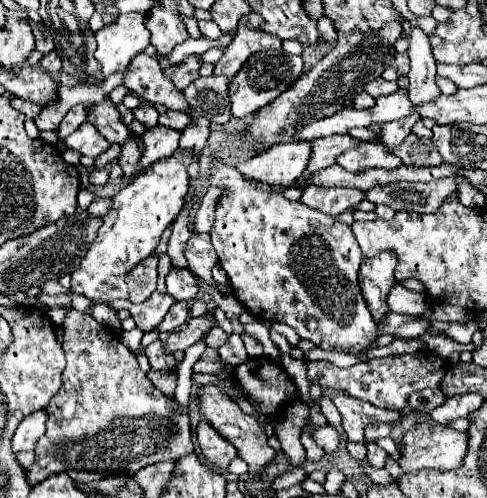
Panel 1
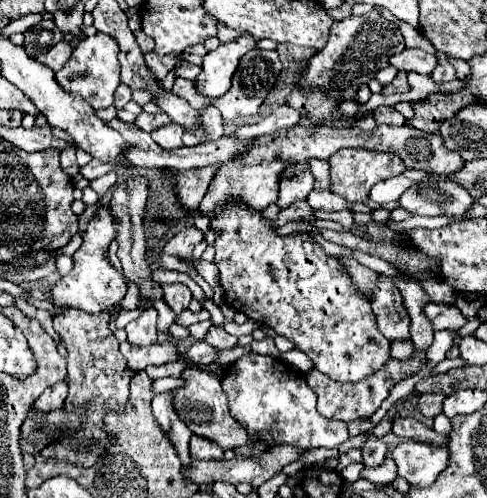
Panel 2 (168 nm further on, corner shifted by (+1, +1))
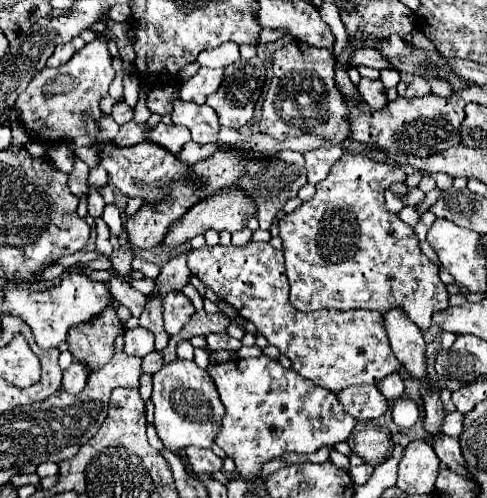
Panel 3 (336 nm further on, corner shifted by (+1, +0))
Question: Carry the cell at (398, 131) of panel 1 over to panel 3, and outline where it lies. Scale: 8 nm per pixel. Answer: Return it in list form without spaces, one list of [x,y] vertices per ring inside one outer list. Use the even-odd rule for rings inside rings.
[[[361,78],[361,82],[357,84],[357,90],[361,92],[363,100],[369,104],[371,110],[385,110],[389,100],[385,96],[385,88],[381,84],[381,80],[365,80]]]

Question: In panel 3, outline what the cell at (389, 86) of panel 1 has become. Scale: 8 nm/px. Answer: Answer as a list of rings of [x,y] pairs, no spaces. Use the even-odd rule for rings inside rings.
[[[401,72],[401,80],[397,84],[397,92],[403,98],[413,98],[413,96],[427,96],[427,94],[431,94],[431,88],[429,88],[425,78],[421,78],[417,74]]]

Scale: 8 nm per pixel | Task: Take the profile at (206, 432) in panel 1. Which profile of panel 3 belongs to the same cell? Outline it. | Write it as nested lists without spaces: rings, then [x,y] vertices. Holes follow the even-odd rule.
[[[187,448],[189,466],[197,474],[213,474],[223,468],[223,458],[213,454],[213,450],[201,450],[201,448]]]

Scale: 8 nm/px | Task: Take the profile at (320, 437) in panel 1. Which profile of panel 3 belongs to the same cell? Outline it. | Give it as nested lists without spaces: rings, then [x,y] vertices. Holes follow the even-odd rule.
[[[267,356],[211,364],[209,374],[227,408],[223,428],[215,442],[233,458],[239,474],[245,478],[259,476],[259,464],[279,458],[285,452],[305,454],[343,442],[355,428],[355,420],[347,412],[343,412],[343,420],[335,416],[339,402],[333,392],[311,384],[311,380],[299,376],[295,370],[283,368]]]

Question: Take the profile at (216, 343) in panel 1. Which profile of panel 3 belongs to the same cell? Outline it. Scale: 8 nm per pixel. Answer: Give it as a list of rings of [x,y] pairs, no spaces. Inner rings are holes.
[[[225,332],[207,334],[205,340],[207,340],[207,346],[211,350],[239,350],[241,348],[241,342],[235,340],[235,338],[231,338],[231,336],[227,336]]]

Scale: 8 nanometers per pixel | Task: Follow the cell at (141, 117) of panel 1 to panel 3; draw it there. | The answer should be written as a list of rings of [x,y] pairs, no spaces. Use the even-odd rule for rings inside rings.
[[[117,102],[111,110],[111,116],[117,124],[127,124],[129,120],[133,120],[133,108],[127,106],[127,102]]]

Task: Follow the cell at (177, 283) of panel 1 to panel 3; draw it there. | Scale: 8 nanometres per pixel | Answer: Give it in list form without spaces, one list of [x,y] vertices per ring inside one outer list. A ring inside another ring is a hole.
[[[167,292],[163,296],[163,318],[165,318],[165,330],[169,336],[177,334],[185,324],[187,320],[191,318],[191,314],[195,312],[191,300],[183,294],[183,292]]]

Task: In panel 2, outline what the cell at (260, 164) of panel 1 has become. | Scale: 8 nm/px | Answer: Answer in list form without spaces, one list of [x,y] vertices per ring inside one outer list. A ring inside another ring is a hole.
[[[237,161],[225,163],[217,175],[211,187],[207,189],[207,195],[203,197],[203,203],[199,205],[199,215],[205,215],[209,219],[215,217],[215,209],[219,205],[225,205],[229,201],[241,201],[243,205],[251,207],[253,211],[261,211],[267,205],[277,201],[277,191],[279,191],[279,175],[287,167],[283,161],[263,161],[259,165],[243,165]]]

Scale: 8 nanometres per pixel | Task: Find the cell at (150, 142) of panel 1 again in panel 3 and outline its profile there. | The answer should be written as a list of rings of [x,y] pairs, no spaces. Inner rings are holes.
[[[161,122],[151,132],[151,142],[163,146],[165,150],[169,150],[173,154],[179,154],[183,144],[189,142],[189,140],[191,140],[191,132],[185,126],[175,126],[175,124],[173,126],[165,126]]]

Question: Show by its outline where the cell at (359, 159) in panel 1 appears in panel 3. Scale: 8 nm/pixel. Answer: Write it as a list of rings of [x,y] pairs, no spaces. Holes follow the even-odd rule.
[[[343,154],[333,166],[329,176],[317,184],[317,192],[309,202],[303,202],[293,214],[287,214],[285,218],[279,220],[279,236],[283,238],[283,254],[285,254],[285,270],[287,270],[287,278],[291,284],[291,304],[301,310],[301,312],[309,312],[309,310],[323,310],[323,308],[335,308],[335,310],[351,310],[351,308],[365,308],[365,310],[377,310],[377,312],[385,312],[389,306],[401,306],[405,310],[405,314],[425,332],[431,326],[431,314],[437,310],[447,308],[447,290],[445,284],[439,280],[437,274],[437,266],[419,250],[419,240],[413,232],[411,226],[403,224],[397,214],[389,212],[385,208],[385,200],[383,200],[383,192],[385,188],[389,188],[393,182],[403,182],[405,180],[405,172],[399,166],[391,166],[385,162],[375,162],[367,156],[353,156],[353,154]]]

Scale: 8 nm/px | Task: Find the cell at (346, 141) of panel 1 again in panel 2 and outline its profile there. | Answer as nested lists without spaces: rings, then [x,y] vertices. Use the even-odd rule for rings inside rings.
[[[295,163],[289,165],[283,175],[279,175],[279,199],[275,205],[279,209],[287,209],[291,203],[307,199],[309,191],[313,189],[313,175],[309,171],[307,163]]]

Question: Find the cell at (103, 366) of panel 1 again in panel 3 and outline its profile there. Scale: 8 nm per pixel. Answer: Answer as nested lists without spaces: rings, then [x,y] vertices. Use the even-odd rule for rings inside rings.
[[[107,306],[93,322],[71,328],[67,336],[69,352],[73,360],[83,362],[89,370],[99,370],[115,354],[115,336],[123,332],[123,326],[115,314],[115,306]]]

